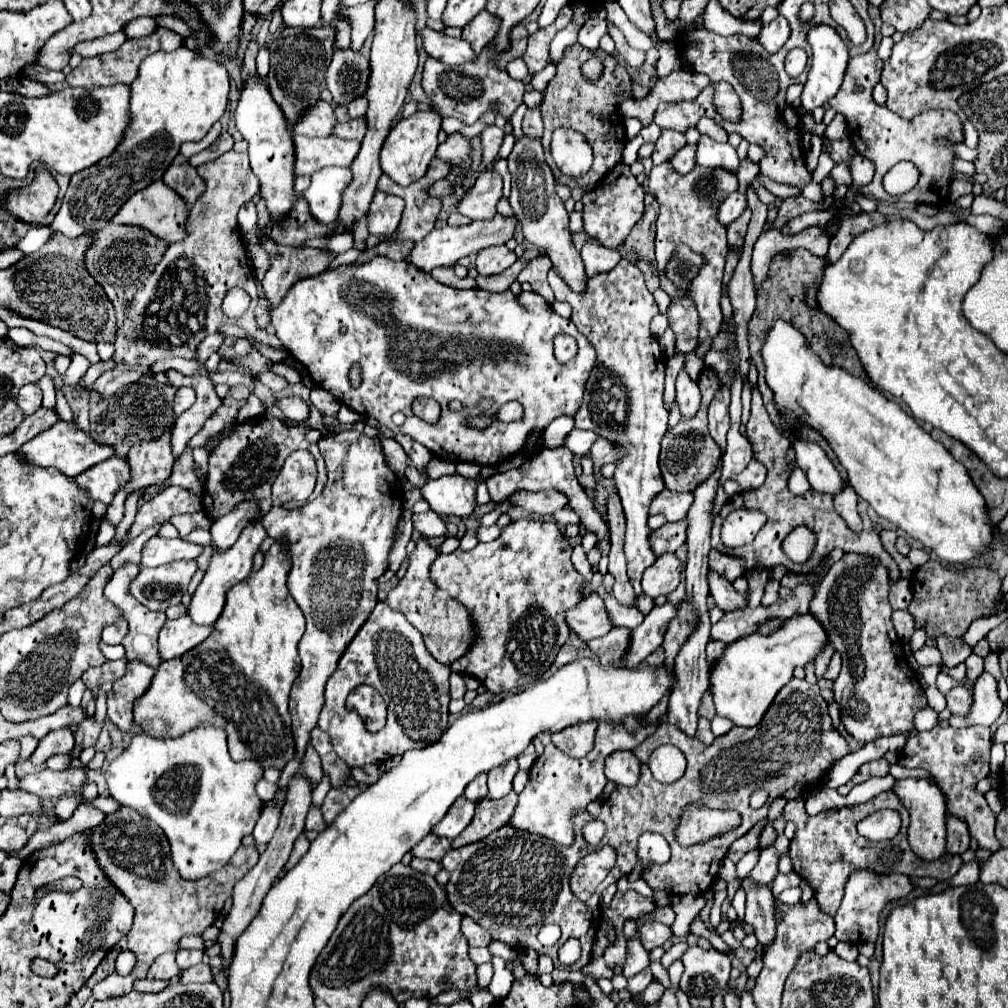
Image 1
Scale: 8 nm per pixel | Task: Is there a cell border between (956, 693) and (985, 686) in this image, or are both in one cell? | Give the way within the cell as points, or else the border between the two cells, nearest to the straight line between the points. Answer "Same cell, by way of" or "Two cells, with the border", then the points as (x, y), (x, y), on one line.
Two cells, with the border (953, 715), (966, 716), (969, 713), (969, 710), (972, 708), (974, 702), (972, 693)

